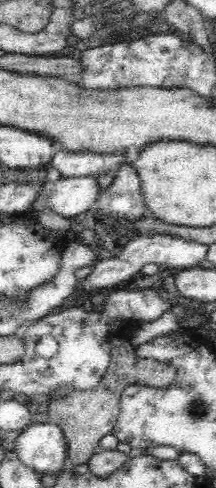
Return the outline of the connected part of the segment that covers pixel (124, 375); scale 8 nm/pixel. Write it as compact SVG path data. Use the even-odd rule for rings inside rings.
M111 334L108 343L111 364L95 388L81 390L63 387L48 394L51 398L47 404L45 416L48 416L50 422L62 430L66 444L66 458L69 458L76 466L87 463L95 454L95 448L103 435L112 432L119 416L121 394L126 388L141 386L160 390L173 384L175 380L176 374L173 366L154 359L138 361L135 357L136 347L128 337Z

